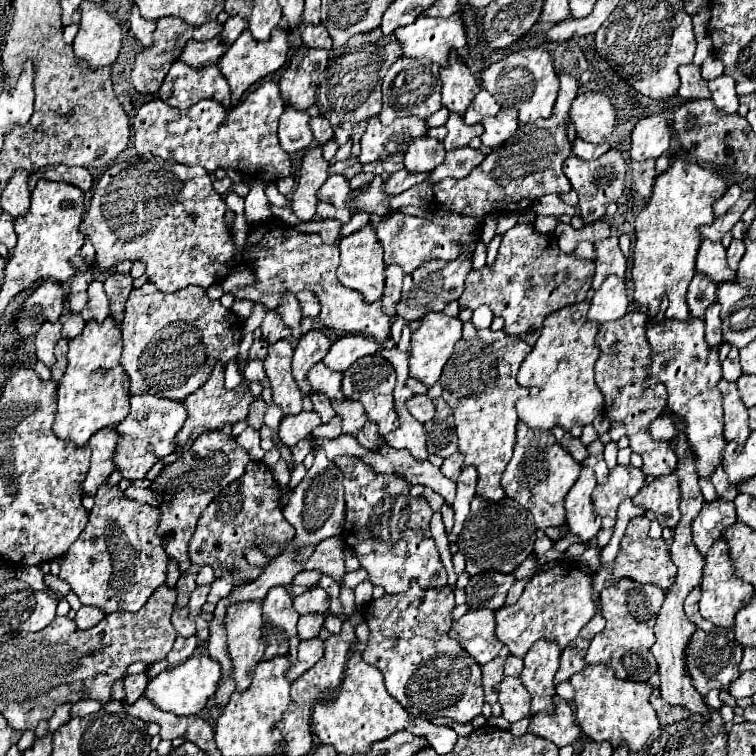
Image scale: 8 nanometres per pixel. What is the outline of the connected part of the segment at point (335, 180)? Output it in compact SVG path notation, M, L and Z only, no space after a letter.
M334 174L334 176L330 176L330 178L326 180L326 184L320 188L318 198L320 198L320 200L328 200L328 202L332 202L334 206L342 208L342 206L346 204L346 200L348 200L348 194L350 194L350 192L352 192L350 182L348 182L344 176Z

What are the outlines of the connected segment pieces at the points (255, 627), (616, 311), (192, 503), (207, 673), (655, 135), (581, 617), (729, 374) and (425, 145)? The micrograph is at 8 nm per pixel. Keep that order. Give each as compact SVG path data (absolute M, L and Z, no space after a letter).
M262 600L234 602L228 606L226 634L230 660L234 664L236 690L246 690L246 686L250 686L250 674L256 662L262 660L262 652L266 650L262 628Z
M608 276L604 284L596 290L588 318L594 322L610 322L618 320L628 312L628 294L626 294L626 282L618 276Z
M222 430L206 432L202 434L192 448L174 464L166 466L164 472L154 480L154 490L164 490L166 486L166 496L164 504L160 506L162 516L160 516L160 526L158 534L164 536L164 550L168 552L170 558L176 558L180 562L180 570L186 572L190 568L190 558L188 558L188 542L194 534L196 522L202 514L202 510L236 478L240 478L250 462L250 454L238 446L234 436L226 436Z
M192 656L184 664L166 668L156 678L152 678L146 688L146 698L162 710L174 712L176 716L194 716L208 706L210 698L218 688L220 676L220 664L216 660L212 660L210 656Z
M662 114L648 116L638 120L632 130L632 160L648 160L658 158L670 146L670 124Z
M562 560L552 570L536 574L524 588L520 600L512 606L502 606L496 612L496 636L510 648L512 656L524 658L530 646L544 638L556 640L560 648L566 648L578 632L596 614L596 604L592 600L592 578L582 570L580 564Z
M732 348L728 358L722 362L722 370L724 370L724 378L726 380L732 380L736 382L738 376L742 374L742 368L740 368L740 360L738 360L738 348Z
M422 136L410 142L410 148L404 156L404 164L406 170L410 172L430 172L442 164L444 154L446 154L444 142L434 140L430 136Z

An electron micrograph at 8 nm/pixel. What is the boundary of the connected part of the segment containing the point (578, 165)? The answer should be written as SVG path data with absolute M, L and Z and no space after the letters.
M610 148L604 156L598 160L580 160L576 156L570 156L564 162L564 174L568 176L572 188L578 192L580 198L580 216L586 224L596 222L604 216L606 206L610 202L616 202L624 192L624 176L626 176L626 160L618 148Z

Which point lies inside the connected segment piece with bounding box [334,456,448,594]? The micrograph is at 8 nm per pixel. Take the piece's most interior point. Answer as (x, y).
(389, 532)

